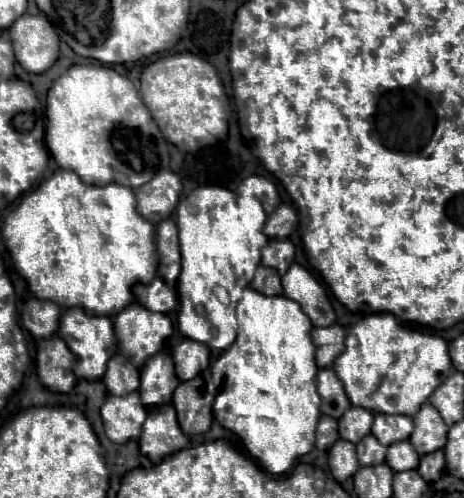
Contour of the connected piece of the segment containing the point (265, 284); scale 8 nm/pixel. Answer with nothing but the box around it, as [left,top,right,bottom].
[249,266,283,296]

